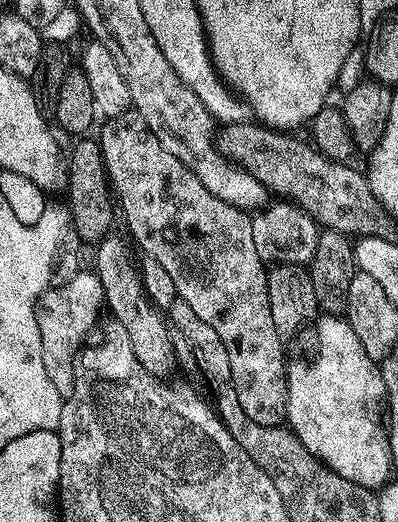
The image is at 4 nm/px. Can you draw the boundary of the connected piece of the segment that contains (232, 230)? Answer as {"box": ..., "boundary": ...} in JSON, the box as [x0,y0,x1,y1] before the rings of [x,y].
{"box":[100,111,288,430],"boundary":[[[136,111],[116,114],[105,121],[100,143],[106,163],[106,174],[116,191],[120,210],[126,214],[126,226],[134,240],[155,260],[163,272],[172,274],[174,291],[196,310],[220,334],[224,350],[228,350],[228,366],[232,366],[232,382],[236,386],[238,409],[248,414],[251,425],[259,424],[262,430],[276,428],[287,423],[288,410],[288,359],[284,341],[276,334],[276,322],[272,322],[270,284],[266,280],[267,265],[262,263],[256,246],[252,243],[251,213],[241,212],[228,202],[220,202],[216,194],[204,187],[204,182],[160,146],[160,138],[148,130],[148,122]]]}

